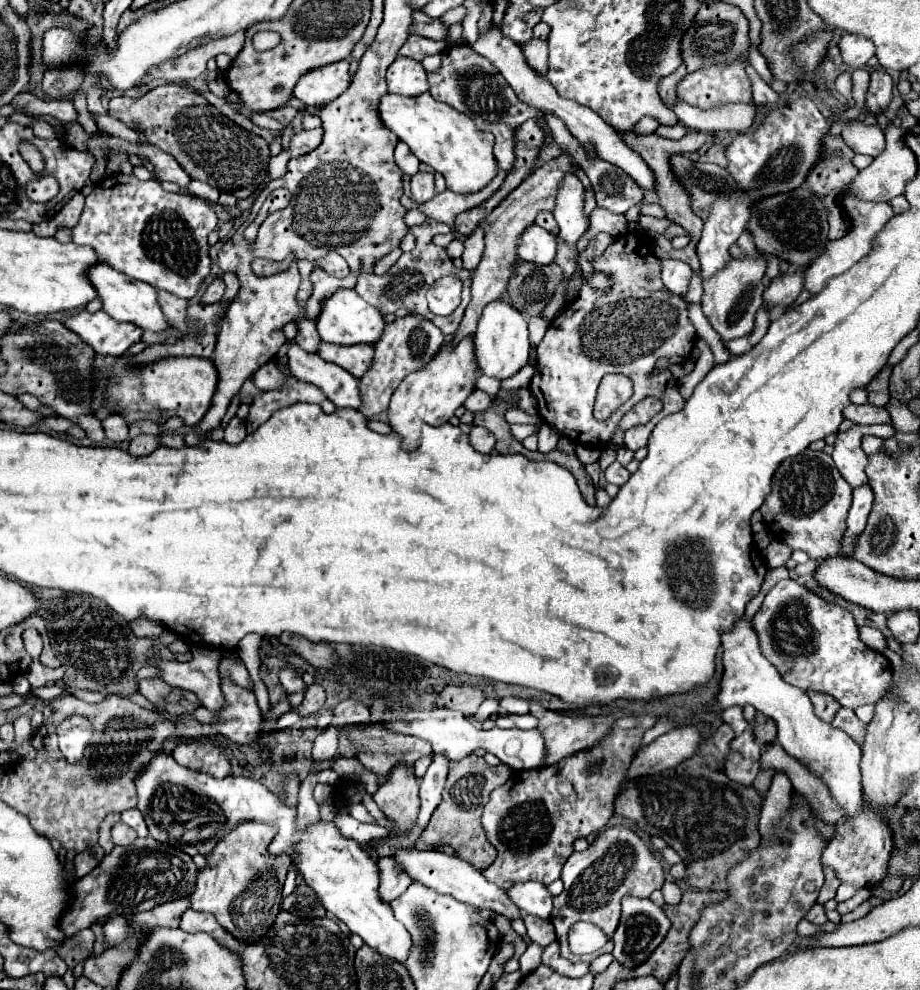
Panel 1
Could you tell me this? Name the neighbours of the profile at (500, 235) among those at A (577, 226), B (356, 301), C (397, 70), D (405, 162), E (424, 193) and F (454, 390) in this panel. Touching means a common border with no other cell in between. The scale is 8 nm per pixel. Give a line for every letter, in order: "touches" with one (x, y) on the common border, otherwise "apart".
A: touches (560, 189)
B: apart
C: apart
D: apart
E: apart
F: touches (459, 341)

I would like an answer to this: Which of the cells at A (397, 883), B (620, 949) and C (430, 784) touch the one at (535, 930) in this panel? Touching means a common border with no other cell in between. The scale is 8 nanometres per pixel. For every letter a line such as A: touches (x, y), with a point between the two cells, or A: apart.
A: apart
B: apart
C: apart

